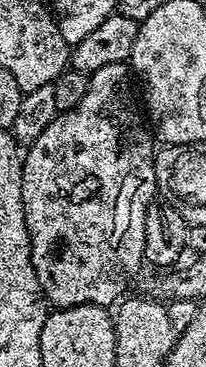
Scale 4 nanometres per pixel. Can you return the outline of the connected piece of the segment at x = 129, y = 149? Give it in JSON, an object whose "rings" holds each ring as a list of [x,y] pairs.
{"rings":[[[125,62],[103,66],[98,72],[92,73],[88,77],[89,85],[85,88],[85,97],[74,108],[69,108],[66,112],[64,109],[58,114],[49,123],[47,130],[43,130],[43,134],[39,134],[39,138],[35,138],[35,142],[28,145],[21,161],[21,169],[23,170],[23,210],[25,211],[25,221],[29,231],[31,262],[35,266],[35,278],[39,278],[41,293],[50,305],[57,308],[70,308],[80,304],[109,306],[120,301],[126,295],[125,287],[132,282],[133,275],[140,270],[141,264],[143,265],[145,260],[145,215],[150,204],[158,195],[155,166],[153,165],[155,143],[153,144],[154,137],[151,135],[150,129],[147,124],[147,129],[145,129],[145,124],[141,121],[136,106],[133,105],[133,88],[129,85],[129,76],[131,80],[131,68]]]}

